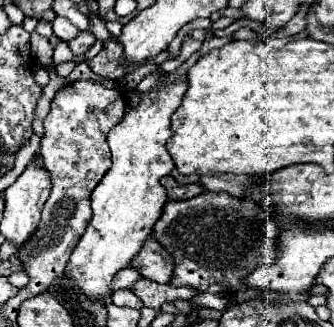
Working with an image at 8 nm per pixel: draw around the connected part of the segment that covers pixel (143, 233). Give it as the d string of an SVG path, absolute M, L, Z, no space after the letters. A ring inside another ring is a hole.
M164 77L150 93L142 93L140 103L108 133L112 167L92 191L92 219L66 265L66 277L72 277L88 299L96 299L102 305L112 295L110 285L116 273L130 267L132 257L142 249L166 205L166 189L160 179L172 171L174 161L164 145L172 137L170 115L180 105L184 93L186 79L170 85Z

